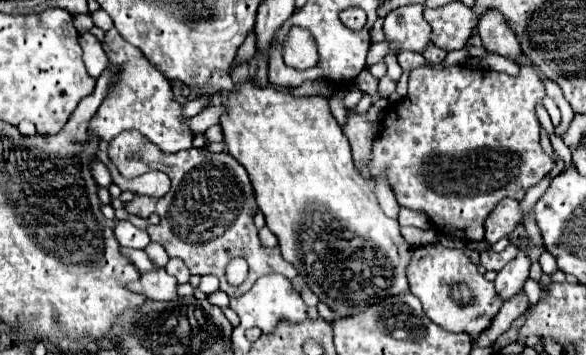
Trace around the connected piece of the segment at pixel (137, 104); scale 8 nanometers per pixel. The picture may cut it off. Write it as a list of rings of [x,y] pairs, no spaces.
[[[115,28],[105,32],[103,48],[109,56],[109,68],[117,68],[117,70],[123,68],[123,72],[119,74],[119,80],[115,80],[113,90],[109,92],[109,96],[105,98],[105,102],[101,104],[101,108],[97,110],[97,114],[95,114],[95,118],[91,120],[91,126],[89,126],[91,132],[101,140],[97,158],[111,170],[113,180],[121,190],[131,190],[135,194],[155,196],[155,198],[165,196],[169,192],[167,174],[153,170],[153,172],[147,172],[147,174],[141,174],[139,178],[123,178],[119,174],[117,166],[109,160],[107,148],[109,148],[109,142],[117,134],[121,134],[123,130],[139,130],[149,142],[153,142],[165,154],[175,154],[179,150],[191,148],[193,134],[187,126],[187,120],[183,118],[183,106],[175,100],[173,90],[171,90],[171,82],[159,70],[155,70],[155,66],[151,66],[147,62],[147,58],[143,56],[143,52],[139,48],[125,42]]]

